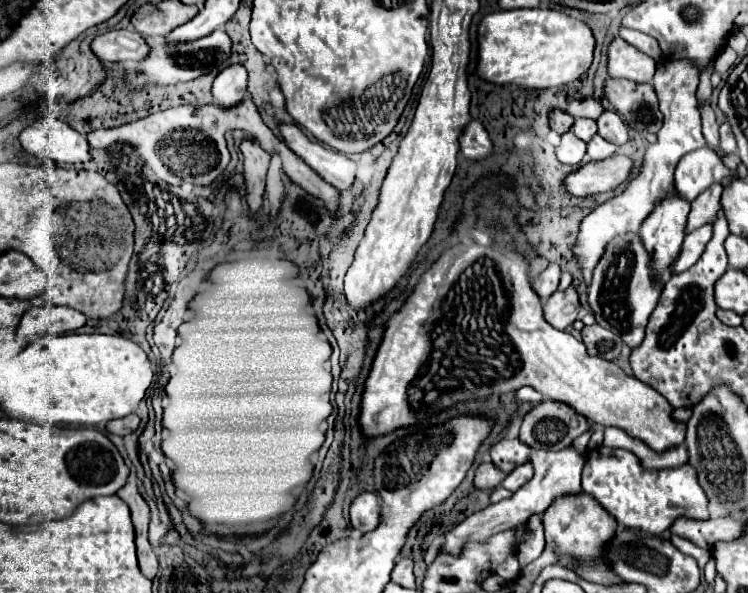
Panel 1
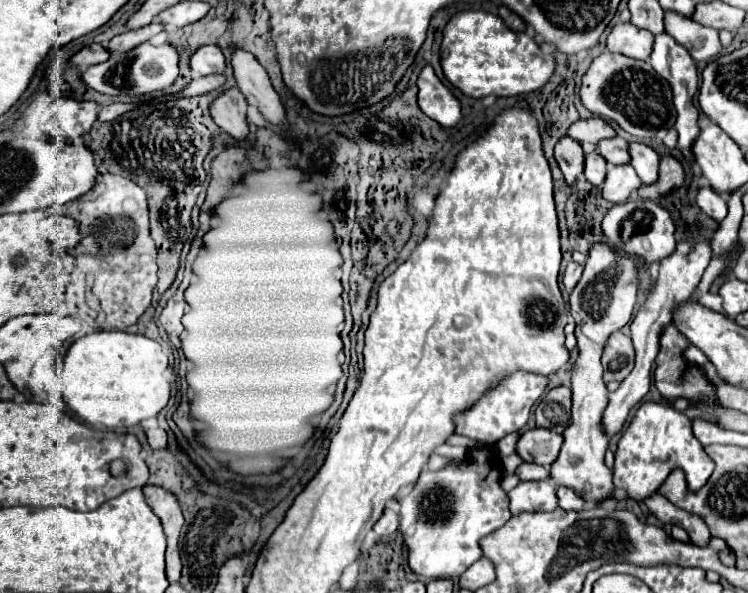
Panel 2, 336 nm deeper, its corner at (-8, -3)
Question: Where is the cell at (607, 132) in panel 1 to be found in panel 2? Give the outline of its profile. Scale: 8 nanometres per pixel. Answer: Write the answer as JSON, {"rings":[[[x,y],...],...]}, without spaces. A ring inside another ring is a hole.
{"rings":[[[631,143],[629,149],[631,149],[631,165],[637,171],[639,179],[643,181],[643,185],[653,185],[659,179],[657,153],[643,143]]]}

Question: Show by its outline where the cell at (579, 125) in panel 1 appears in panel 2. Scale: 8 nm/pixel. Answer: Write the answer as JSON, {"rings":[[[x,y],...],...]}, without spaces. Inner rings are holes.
{"rings":[[[621,137],[613,139],[603,139],[597,145],[597,151],[611,163],[611,165],[627,165],[631,161],[629,155],[629,143]]]}

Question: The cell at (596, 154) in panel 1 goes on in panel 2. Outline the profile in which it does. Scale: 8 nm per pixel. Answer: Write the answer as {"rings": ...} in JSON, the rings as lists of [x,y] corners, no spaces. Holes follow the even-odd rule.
{"rings":[[[611,165],[607,171],[607,179],[601,185],[601,193],[611,203],[625,203],[639,187],[641,181],[631,165]]]}

